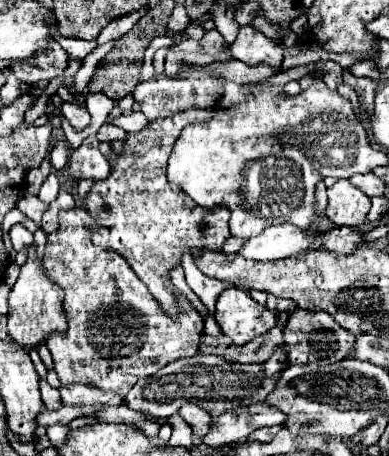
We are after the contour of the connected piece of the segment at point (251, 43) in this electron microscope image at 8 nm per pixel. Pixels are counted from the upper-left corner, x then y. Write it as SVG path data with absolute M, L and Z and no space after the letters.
M240 26L240 32L236 36L236 42L230 46L230 52L236 60L242 60L246 64L266 62L278 68L282 64L284 44L264 36L252 26Z

